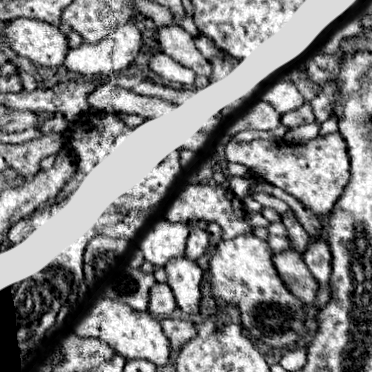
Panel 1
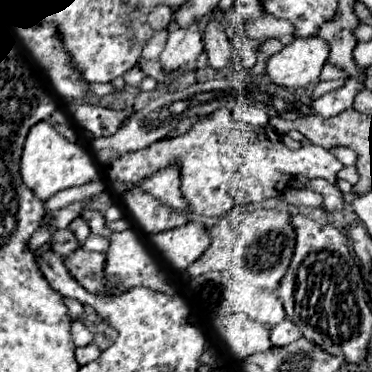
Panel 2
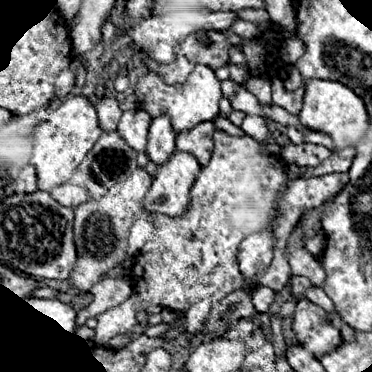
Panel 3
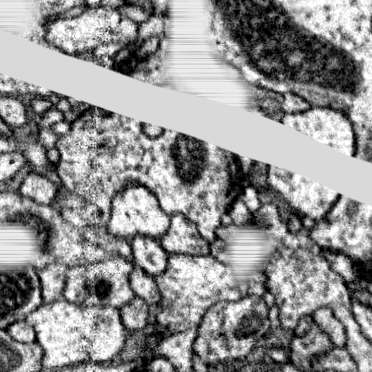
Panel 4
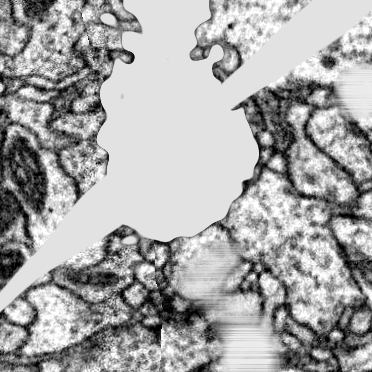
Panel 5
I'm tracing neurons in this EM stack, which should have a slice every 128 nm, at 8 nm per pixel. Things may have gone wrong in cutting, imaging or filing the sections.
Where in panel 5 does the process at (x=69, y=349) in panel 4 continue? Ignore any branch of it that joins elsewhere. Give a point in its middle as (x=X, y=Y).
(x=63, y=322)

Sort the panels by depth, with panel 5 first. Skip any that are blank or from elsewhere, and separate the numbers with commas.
5, 4, 3, 2, 1

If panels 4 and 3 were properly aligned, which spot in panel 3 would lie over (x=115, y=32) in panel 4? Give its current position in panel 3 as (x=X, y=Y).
(x=253, y=330)

